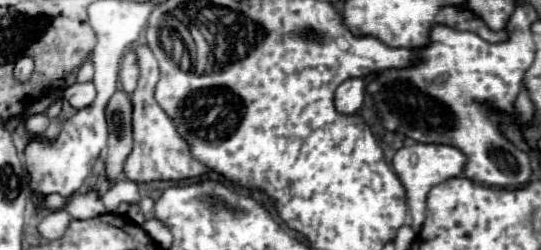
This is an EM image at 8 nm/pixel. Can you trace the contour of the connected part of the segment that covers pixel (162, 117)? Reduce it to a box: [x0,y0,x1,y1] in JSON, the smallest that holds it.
[124,46,212,182]

